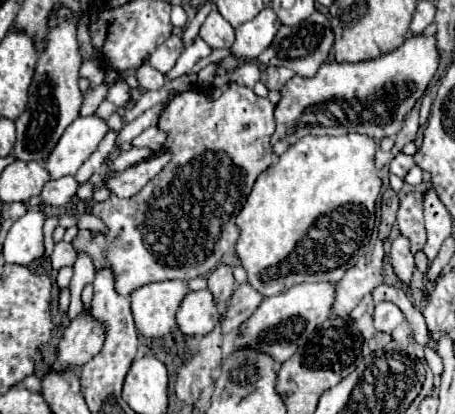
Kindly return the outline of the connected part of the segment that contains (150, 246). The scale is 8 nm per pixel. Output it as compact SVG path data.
M229 83L217 101L211 101L203 91L197 91L197 87L177 93L159 119L159 129L169 135L163 149L173 151L169 165L135 197L119 199L111 195L105 203L93 203L87 211L103 219L109 233L89 239L87 229L79 231L73 247L77 251L87 251L97 269L109 265L115 271L115 289L121 295L131 295L131 291L153 281L191 281L213 271L223 253L227 253L239 239L235 219L245 205L257 175L273 163L273 149L269 147L269 139L275 133L273 109L269 99L261 99L251 87L241 87L237 83Z

